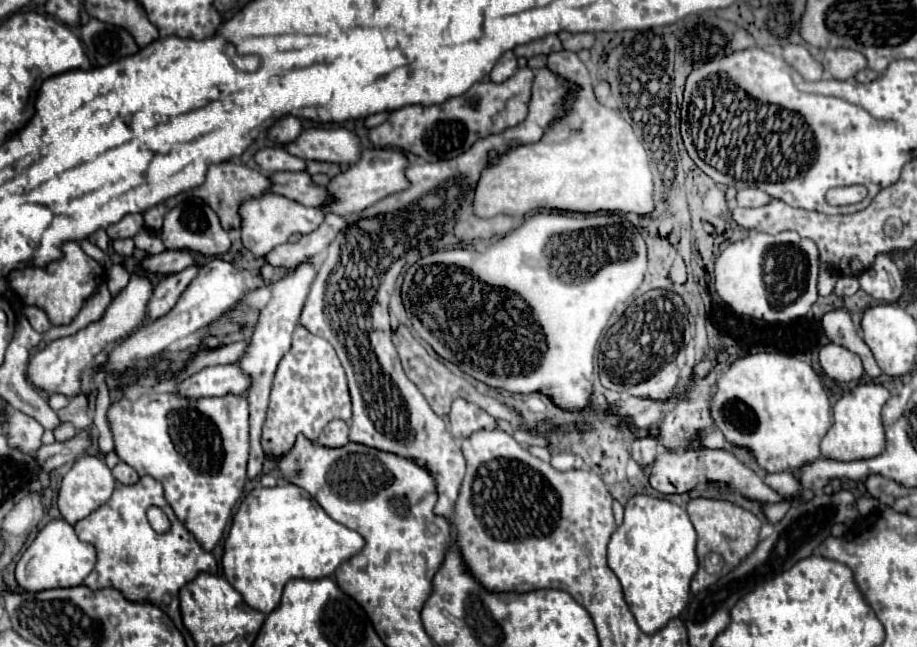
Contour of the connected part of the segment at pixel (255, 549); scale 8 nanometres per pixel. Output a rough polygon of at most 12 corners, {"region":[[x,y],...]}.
{"region":[[293,484],[253,488],[223,576],[269,614],[365,540]]}

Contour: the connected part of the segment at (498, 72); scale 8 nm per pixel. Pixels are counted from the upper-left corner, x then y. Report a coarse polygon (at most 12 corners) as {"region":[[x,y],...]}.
{"region":[[505,52],[491,72],[493,82],[511,78],[517,70],[513,52]]}

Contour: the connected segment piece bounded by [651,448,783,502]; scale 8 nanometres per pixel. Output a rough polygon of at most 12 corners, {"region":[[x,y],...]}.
{"region":[[663,448],[651,486],[681,494],[707,482],[763,502],[783,502],[725,450]]}

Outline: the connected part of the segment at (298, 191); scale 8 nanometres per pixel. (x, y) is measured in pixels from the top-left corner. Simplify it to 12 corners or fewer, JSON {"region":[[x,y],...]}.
{"region":[[273,172],[271,192],[303,206],[327,200],[307,172]]}

